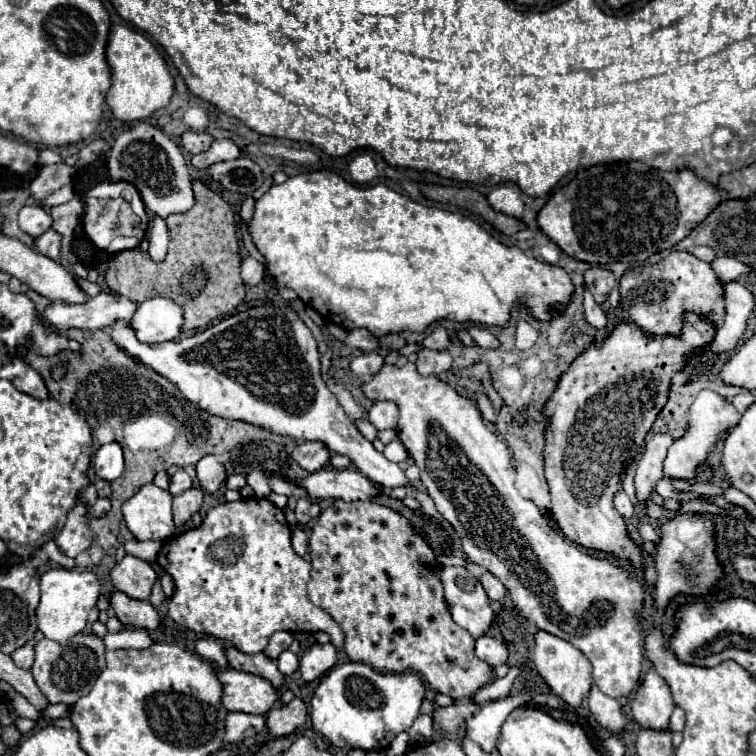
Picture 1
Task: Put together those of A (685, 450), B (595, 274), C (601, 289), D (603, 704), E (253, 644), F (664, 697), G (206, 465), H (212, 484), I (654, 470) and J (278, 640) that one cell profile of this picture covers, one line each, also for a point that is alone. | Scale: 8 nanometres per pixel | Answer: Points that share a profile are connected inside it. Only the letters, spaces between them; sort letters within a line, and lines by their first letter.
A
B C
D
E
F
G H
I
J

